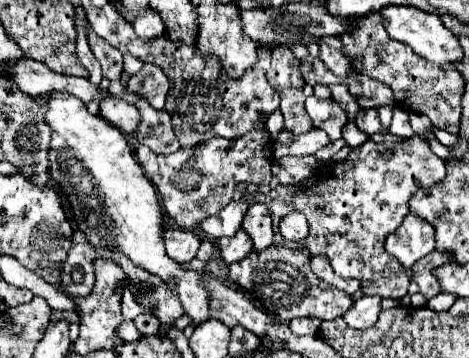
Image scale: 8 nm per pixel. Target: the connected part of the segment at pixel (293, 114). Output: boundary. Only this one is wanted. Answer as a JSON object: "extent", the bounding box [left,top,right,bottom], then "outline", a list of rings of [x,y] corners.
{"extent":[266,46,314,134],"outline":[[[286,46],[272,48],[272,66],[266,74],[272,88],[276,88],[282,96],[280,110],[284,114],[286,126],[294,134],[310,132],[314,126],[304,108],[304,94],[302,94],[302,74],[300,74],[300,60]]]}

